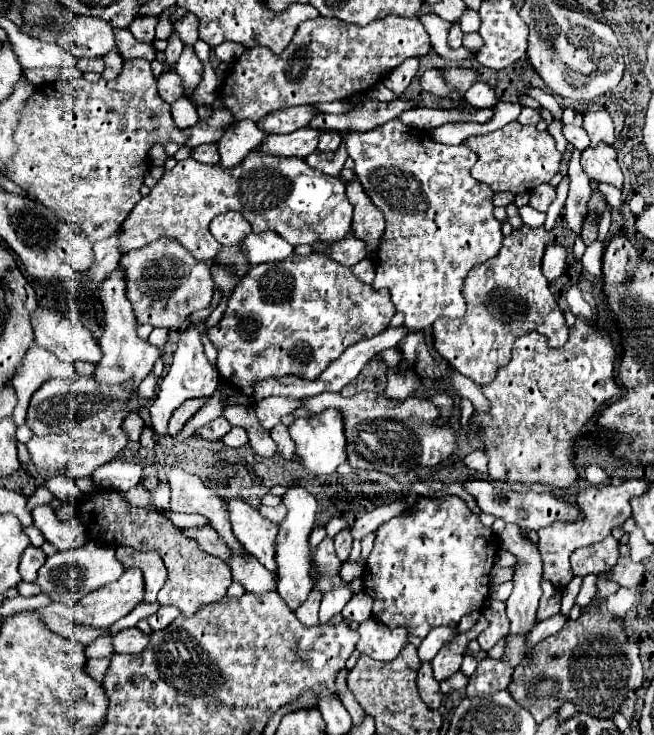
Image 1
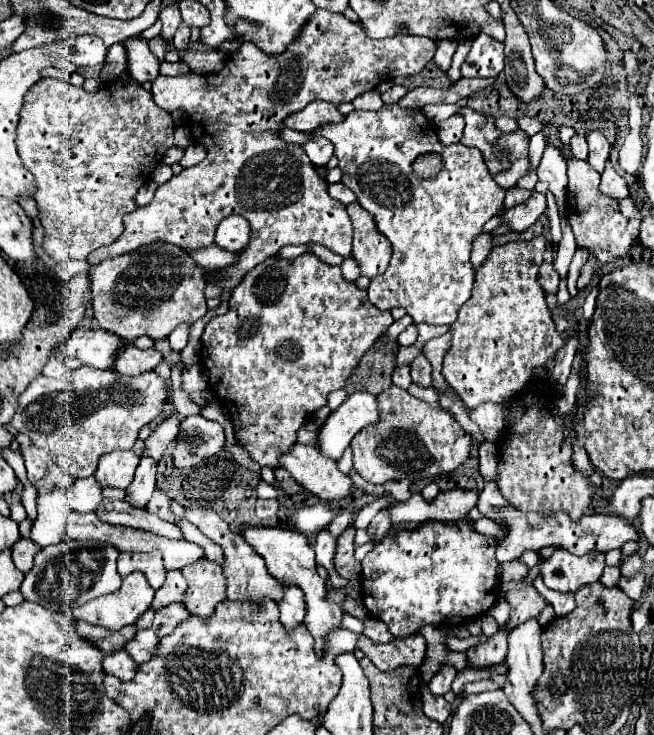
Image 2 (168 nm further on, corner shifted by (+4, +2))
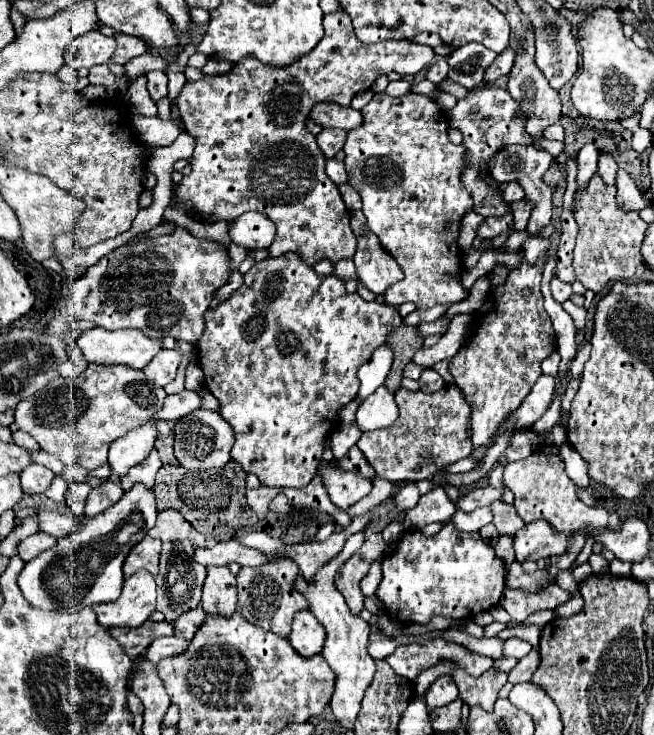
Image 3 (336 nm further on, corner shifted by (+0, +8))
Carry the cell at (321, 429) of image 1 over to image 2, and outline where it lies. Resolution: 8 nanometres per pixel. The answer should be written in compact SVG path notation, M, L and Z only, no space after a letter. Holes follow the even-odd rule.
M369 392L351 394L349 400L339 406L339 410L331 412L327 422L321 426L317 448L321 448L327 458L339 460L343 450L349 446L351 438L363 428L377 424L379 414L381 408L377 396Z

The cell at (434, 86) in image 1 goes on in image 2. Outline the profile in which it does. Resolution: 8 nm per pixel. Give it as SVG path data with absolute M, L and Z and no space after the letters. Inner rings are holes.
M383 104L383 108L377 112L353 110L345 118L345 122L325 126L325 130L317 130L317 136L331 140L337 150L339 168L345 170L341 182L355 192L361 208L365 208L373 216L377 230L393 246L393 258L391 258L389 270L373 278L367 290L371 304L377 306L379 310L393 310L401 306L415 320L415 324L425 322L425 324L449 326L457 320L457 312L469 300L469 294L473 288L475 274L469 262L471 242L473 238L481 234L483 224L491 220L503 208L501 204L505 200L505 190L489 174L489 170L493 174L499 174L511 168L509 158L507 158L509 154L501 154L501 150L495 148L497 140L505 136L505 132L501 132L491 122L487 122L487 116L481 116L479 112L467 106L461 108L459 112L465 116L465 122L467 122L463 138L461 138L465 146L461 142L443 146L435 134L433 124L425 118L421 110L401 108L399 104ZM423 154L437 154L441 158L441 168L437 172L425 172L425 175L415 172L413 163Z

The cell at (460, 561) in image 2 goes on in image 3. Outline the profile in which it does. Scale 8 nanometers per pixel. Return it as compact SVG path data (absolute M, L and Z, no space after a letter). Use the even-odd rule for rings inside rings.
M449 522L433 536L405 532L395 550L381 558L383 578L377 598L401 622L427 624L433 616L473 618L495 606L505 590L505 564L479 532L459 532Z

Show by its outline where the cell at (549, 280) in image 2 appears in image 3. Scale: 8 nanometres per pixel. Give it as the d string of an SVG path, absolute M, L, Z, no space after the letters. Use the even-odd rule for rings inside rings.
M553 276L553 278L551 278L551 292L553 292L553 298L555 298L559 304L561 304L561 302L565 302L565 300L573 294L571 284L561 282L557 276Z

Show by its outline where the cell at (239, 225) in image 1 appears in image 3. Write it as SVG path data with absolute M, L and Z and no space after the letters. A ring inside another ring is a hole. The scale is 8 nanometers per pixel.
M245 212L229 222L229 236L235 244L251 248L269 248L275 236L275 224L257 212Z

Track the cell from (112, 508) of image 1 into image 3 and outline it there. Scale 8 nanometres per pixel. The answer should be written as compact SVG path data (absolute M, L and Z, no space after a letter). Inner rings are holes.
M207 566L201 606L207 614L231 616L237 610L237 580L227 566Z

